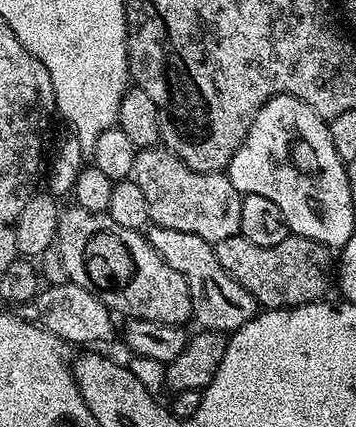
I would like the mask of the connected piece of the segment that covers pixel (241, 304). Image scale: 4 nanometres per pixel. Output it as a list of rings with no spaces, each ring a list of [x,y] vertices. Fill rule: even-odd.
[[[156,225],[148,228],[147,238],[149,244],[161,254],[163,261],[167,261],[167,265],[171,265],[171,269],[175,269],[187,281],[193,306],[192,318],[198,319],[204,330],[232,333],[258,315],[257,298],[247,293],[247,289],[243,289],[239,281],[232,279],[223,269],[223,265],[219,265],[213,252],[214,244],[203,237],[195,237],[195,233],[183,233],[180,229]]]

